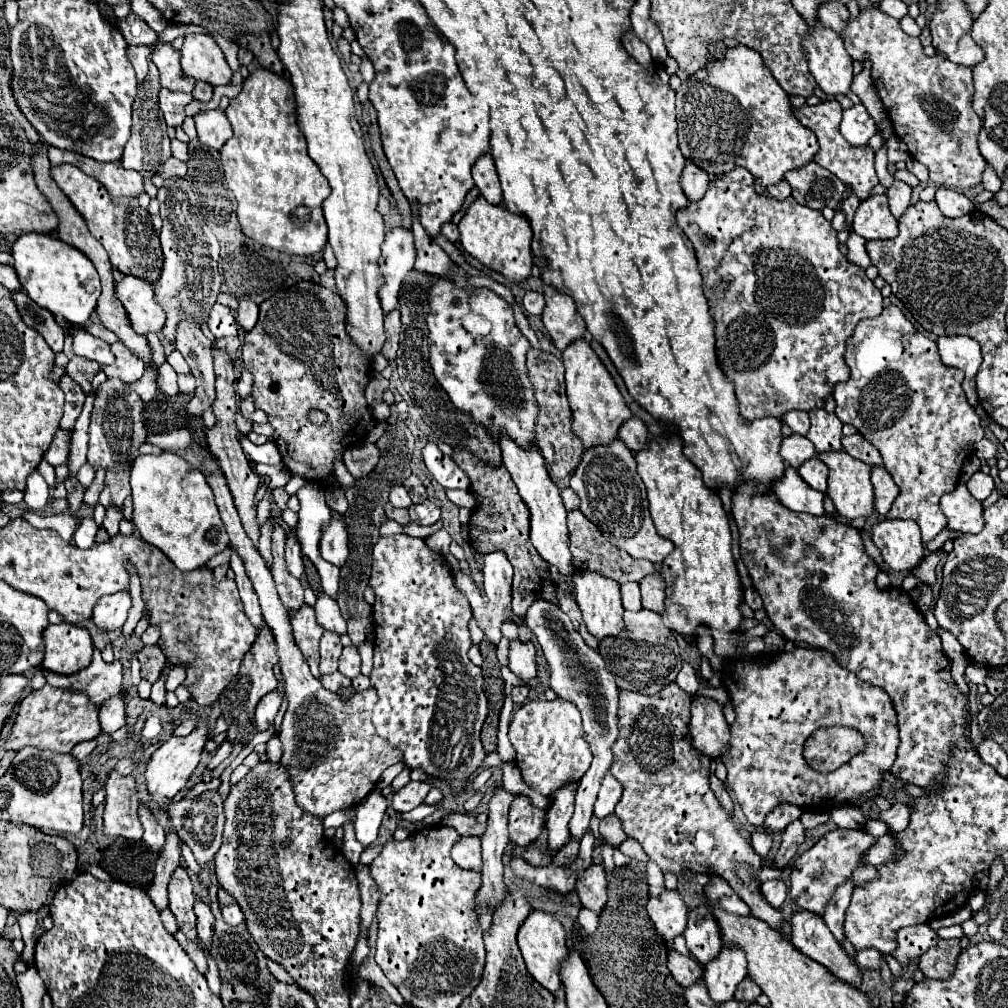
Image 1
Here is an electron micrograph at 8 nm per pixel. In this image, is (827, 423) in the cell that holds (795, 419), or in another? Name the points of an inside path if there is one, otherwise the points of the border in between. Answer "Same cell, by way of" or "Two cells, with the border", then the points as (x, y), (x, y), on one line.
Two cells, with the border (806, 437), (807, 431), (810, 431), (811, 426), (809, 413)

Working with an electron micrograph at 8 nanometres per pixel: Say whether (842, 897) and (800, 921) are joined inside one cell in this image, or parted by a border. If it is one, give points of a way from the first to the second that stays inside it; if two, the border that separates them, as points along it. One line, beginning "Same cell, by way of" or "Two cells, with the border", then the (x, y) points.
Two cells, with the border (823, 917), (828, 930), (842, 944)

